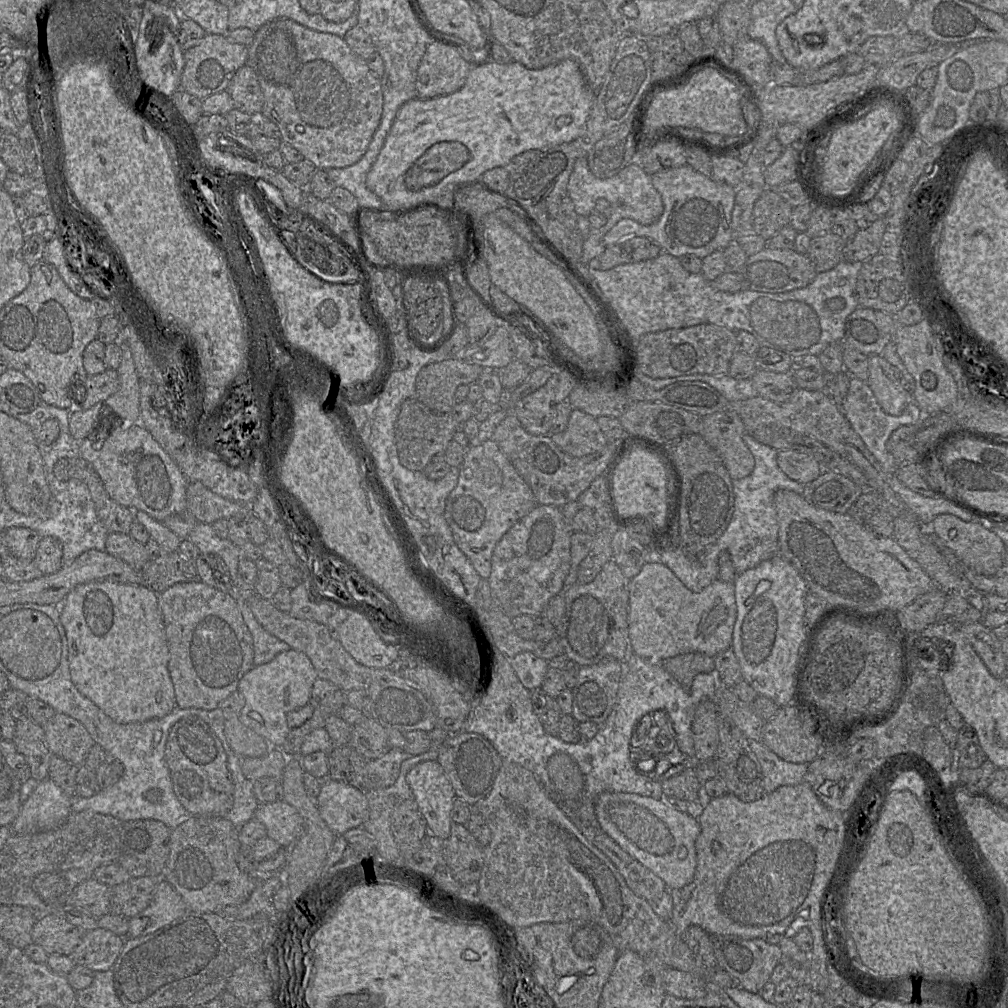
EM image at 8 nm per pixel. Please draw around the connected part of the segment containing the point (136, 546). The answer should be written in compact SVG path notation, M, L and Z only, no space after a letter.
M109 533L105 543L106 552L134 570L141 572L150 561L145 544L141 544L129 534Z

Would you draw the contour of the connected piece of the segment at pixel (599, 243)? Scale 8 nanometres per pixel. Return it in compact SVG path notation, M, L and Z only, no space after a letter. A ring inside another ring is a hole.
M578 158L573 166L567 183L567 192L571 198L574 210L578 216L588 217L595 209L596 201L606 199L611 205L611 214L606 223L599 229L593 229L584 238L580 263L588 264L593 258L598 258L605 250L604 235L621 219L631 219L641 225L651 225L663 213L663 203L660 194L654 188L651 177L647 175L638 162L631 162L614 176L607 179L595 177L588 168L587 158Z

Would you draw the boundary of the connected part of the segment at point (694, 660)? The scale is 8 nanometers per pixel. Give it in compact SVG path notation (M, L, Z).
M699 652L667 658L662 667L686 690L690 691L694 677L699 673L715 674L715 658Z

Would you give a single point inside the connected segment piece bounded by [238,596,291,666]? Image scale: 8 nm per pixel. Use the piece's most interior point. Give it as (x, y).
(265, 646)

